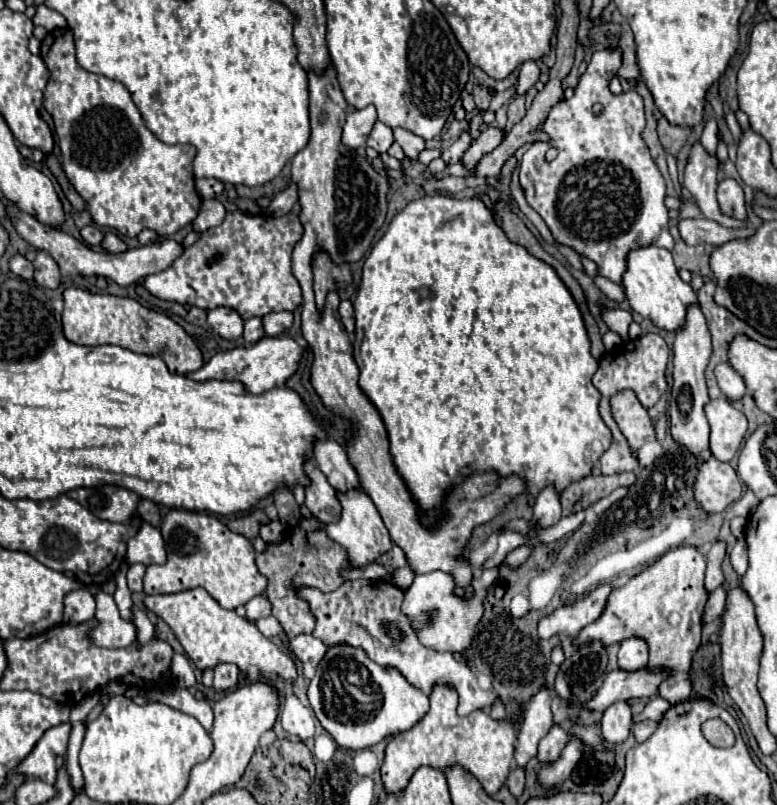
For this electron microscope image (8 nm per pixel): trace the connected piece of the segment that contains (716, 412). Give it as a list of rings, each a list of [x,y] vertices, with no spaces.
[[[723,397],[705,405],[705,413],[711,425],[711,453],[719,461],[731,461],[747,431],[747,419],[741,411],[729,405]]]

